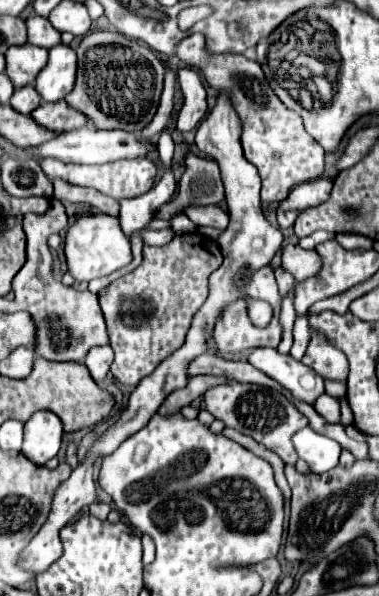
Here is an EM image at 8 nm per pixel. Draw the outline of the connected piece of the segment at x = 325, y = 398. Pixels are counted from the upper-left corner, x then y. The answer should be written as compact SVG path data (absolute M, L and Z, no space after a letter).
M321 394L315 402L313 402L313 408L317 410L317 414L321 414L327 422L339 422L339 402L329 396L329 394Z

